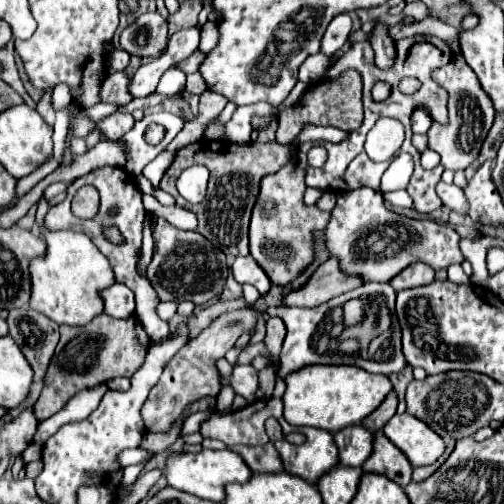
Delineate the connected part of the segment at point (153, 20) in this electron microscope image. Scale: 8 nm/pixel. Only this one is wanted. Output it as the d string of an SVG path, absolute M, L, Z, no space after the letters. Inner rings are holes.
M158 12L138 16L120 34L120 46L132 56L156 58L166 48L168 22Z

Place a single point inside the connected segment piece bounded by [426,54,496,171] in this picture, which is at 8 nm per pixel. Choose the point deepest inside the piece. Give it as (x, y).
(470, 114)

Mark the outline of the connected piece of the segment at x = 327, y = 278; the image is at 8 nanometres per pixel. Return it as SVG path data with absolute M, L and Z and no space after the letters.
M330 258L314 272L314 276L308 280L304 288L290 292L284 302L286 306L314 308L318 304L324 304L326 300L332 300L334 296L358 288L360 284L364 284L360 276L348 276L346 272L342 272L340 262L336 258Z

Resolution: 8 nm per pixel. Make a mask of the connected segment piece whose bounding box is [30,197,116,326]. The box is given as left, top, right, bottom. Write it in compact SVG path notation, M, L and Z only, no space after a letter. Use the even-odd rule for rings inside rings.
M40 198L37 203L36 222L40 224L42 238L46 240L44 256L32 260L30 266L30 308L46 314L56 324L70 324L70 326L84 326L94 316L102 314L102 300L98 292L114 284L114 272L108 258L92 244L86 234L78 234L72 230L48 230L44 228L44 216L48 212L48 201Z

